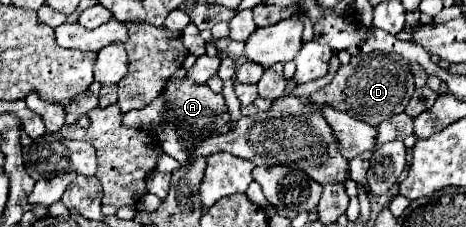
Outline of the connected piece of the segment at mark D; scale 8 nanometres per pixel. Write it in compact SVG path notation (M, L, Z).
M379 53L373 55L355 55L347 65L341 65L333 83L311 93L311 101L317 105L329 105L337 111L345 111L355 119L361 119L369 125L379 125L391 115L403 113L411 95L415 91L413 75L407 59L397 53Z

